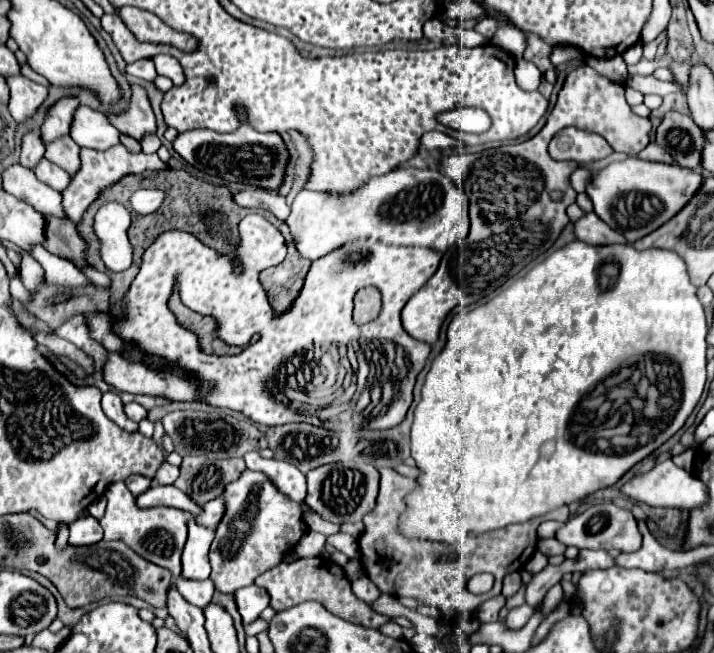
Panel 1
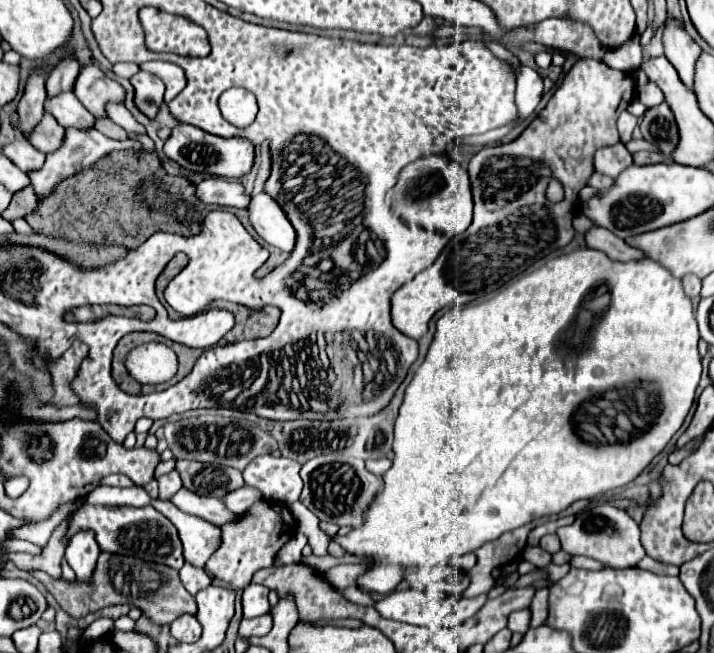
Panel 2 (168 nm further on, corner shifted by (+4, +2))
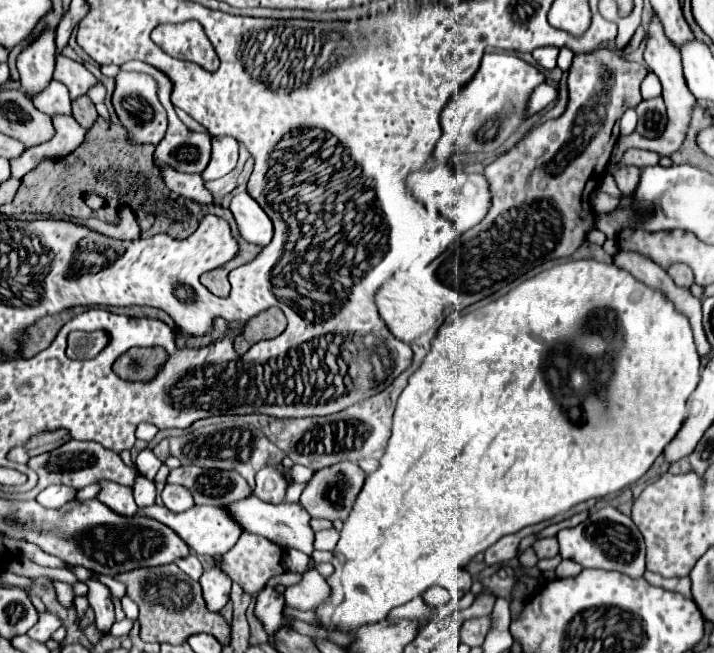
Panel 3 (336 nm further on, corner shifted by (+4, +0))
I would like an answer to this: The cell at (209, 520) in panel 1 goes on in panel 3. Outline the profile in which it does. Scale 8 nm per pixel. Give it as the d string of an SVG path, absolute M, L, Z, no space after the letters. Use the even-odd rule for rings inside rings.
M264 467L256 473L256 489L254 495L268 503L282 503L286 497L286 489L290 487L288 479L276 471L276 467Z

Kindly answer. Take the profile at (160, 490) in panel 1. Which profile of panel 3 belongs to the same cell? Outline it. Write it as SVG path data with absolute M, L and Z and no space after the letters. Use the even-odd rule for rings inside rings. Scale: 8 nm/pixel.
M254 495L240 499L236 503L228 505L228 511L234 515L234 519L244 527L244 531L248 533L256 533L260 537L270 539L272 543L284 547L284 549L298 549L306 555L310 555L314 551L312 543L314 543L314 531L310 527L310 515L308 511L304 511L304 507L300 503L266 503L262 499L256 499Z

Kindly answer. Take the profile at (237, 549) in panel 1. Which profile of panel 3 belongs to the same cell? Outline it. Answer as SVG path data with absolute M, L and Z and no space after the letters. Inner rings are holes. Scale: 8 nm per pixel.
M242 533L242 537L238 539L238 543L222 555L222 569L230 575L230 579L234 583L238 583L246 593L258 593L260 589L266 587L268 579L284 573L284 549L282 547L276 547L276 543L264 539L264 537L258 537L258 535L252 535L252 533Z

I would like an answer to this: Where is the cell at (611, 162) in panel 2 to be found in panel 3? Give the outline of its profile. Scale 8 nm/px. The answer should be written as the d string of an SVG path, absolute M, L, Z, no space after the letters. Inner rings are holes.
M620 167L614 171L614 179L618 183L618 189L624 195L632 195L632 191L636 191L636 183L640 181L640 169L638 167Z

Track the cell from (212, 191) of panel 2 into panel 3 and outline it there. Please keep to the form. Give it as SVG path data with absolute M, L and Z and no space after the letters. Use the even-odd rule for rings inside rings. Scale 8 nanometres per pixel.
M160 165L160 175L166 183L166 187L182 197L188 197L192 201L198 201L198 203L212 203L212 195L210 191L204 189L204 181L198 173L180 173L180 171L174 171L172 167L168 165Z

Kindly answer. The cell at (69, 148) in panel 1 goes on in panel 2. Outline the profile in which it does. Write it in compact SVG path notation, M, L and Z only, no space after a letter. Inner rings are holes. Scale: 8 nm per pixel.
M44 113L42 121L38 123L38 127L34 129L34 133L30 135L30 143L42 151L42 153L54 153L56 149L60 149L62 141L64 141L64 127L60 127L54 117L50 113Z

